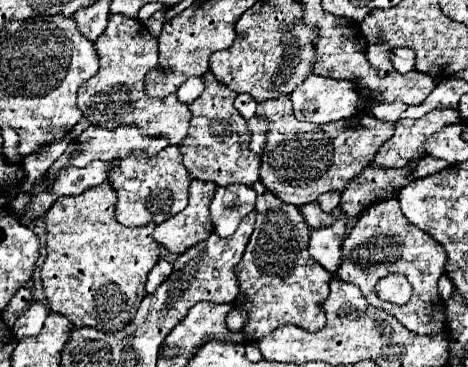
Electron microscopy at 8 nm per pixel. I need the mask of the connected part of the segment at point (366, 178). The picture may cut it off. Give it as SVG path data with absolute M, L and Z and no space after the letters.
M425 156L417 162L411 162L409 168L401 168L401 170L383 170L383 168L365 168L353 182L349 182L349 186L345 188L345 192L341 194L341 208L349 214L349 216L359 216L365 208L369 208L371 204L377 204L381 200L387 200L387 198L395 198L399 194L399 184L407 184L407 182L413 182L421 176L429 176L429 174L435 174L443 168L447 168L449 164L439 160L439 158L433 158L433 156Z

